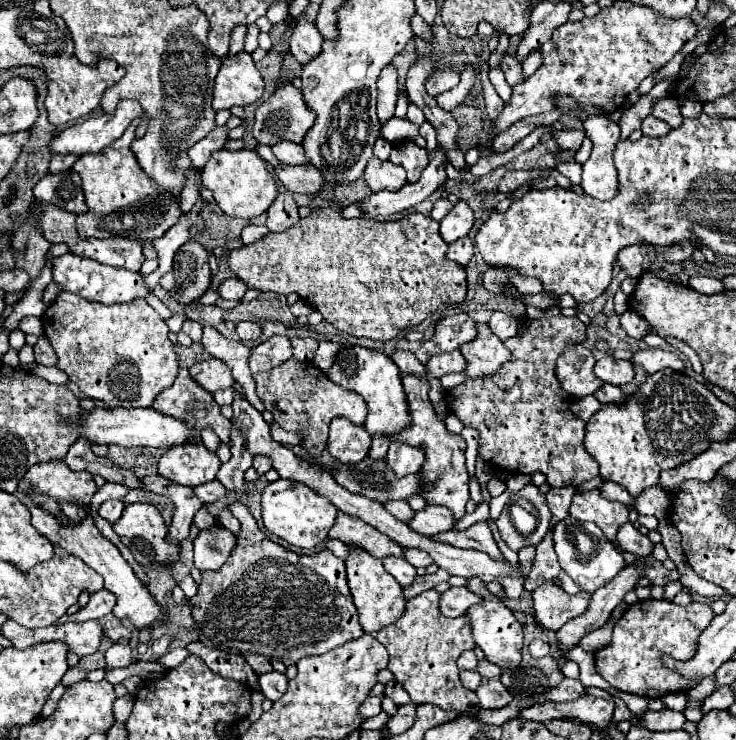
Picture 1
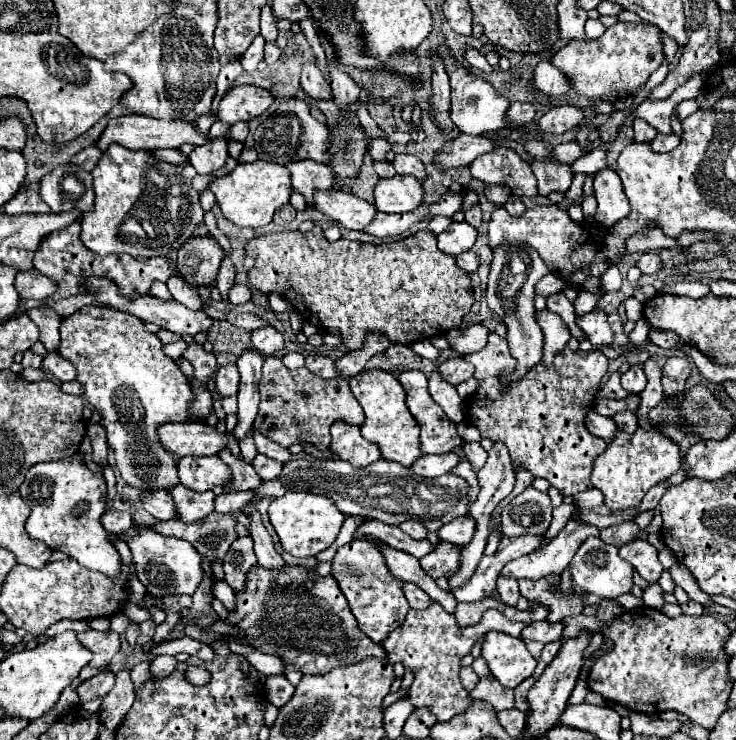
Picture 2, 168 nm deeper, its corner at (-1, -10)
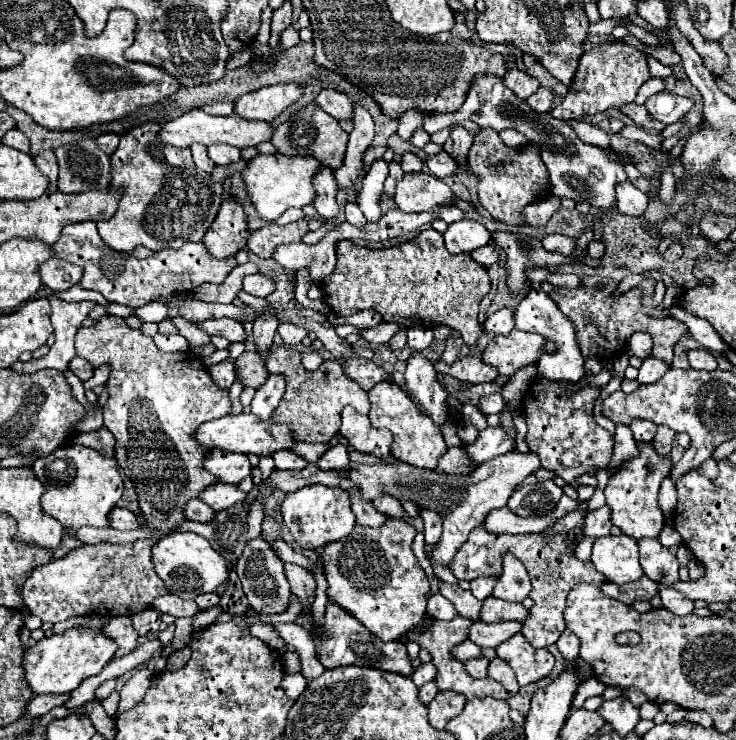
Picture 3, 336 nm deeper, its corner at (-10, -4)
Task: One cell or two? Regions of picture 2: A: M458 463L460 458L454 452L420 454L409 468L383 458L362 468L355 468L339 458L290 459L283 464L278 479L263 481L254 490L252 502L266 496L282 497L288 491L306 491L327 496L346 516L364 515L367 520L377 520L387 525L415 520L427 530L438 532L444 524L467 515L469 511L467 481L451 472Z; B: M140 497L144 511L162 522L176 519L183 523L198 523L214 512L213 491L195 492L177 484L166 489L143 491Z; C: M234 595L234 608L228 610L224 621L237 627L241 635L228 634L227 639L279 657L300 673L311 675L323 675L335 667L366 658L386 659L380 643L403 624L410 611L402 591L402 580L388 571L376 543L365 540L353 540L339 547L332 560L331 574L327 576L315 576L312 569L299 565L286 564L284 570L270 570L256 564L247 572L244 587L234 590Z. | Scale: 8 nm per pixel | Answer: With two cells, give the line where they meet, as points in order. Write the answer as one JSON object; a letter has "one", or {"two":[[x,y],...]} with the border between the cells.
{"A":{"two":[[409,468],[412,473],[428,478],[450,472]]},"B":{"two":[[168,490],[167,493],[172,498],[176,517]]},"C":{"two":[[331,574],[346,599],[358,628],[379,644]]}}

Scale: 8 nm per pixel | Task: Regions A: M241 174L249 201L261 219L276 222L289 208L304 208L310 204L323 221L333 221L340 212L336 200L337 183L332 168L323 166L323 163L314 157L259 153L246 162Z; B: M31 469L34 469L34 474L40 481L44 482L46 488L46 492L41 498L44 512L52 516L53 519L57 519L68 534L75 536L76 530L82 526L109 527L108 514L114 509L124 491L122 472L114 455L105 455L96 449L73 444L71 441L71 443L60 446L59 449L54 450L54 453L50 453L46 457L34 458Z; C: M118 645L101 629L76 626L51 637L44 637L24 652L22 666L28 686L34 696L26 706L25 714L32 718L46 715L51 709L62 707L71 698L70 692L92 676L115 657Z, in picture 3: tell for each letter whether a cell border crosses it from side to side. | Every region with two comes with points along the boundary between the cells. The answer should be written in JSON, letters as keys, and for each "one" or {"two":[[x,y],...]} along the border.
{"A":{"two":[[323,166],[314,175],[312,180],[316,194],[314,200],[310,203]]},"B":"one","C":{"two":[[69,693],[49,692],[34,695]]}}

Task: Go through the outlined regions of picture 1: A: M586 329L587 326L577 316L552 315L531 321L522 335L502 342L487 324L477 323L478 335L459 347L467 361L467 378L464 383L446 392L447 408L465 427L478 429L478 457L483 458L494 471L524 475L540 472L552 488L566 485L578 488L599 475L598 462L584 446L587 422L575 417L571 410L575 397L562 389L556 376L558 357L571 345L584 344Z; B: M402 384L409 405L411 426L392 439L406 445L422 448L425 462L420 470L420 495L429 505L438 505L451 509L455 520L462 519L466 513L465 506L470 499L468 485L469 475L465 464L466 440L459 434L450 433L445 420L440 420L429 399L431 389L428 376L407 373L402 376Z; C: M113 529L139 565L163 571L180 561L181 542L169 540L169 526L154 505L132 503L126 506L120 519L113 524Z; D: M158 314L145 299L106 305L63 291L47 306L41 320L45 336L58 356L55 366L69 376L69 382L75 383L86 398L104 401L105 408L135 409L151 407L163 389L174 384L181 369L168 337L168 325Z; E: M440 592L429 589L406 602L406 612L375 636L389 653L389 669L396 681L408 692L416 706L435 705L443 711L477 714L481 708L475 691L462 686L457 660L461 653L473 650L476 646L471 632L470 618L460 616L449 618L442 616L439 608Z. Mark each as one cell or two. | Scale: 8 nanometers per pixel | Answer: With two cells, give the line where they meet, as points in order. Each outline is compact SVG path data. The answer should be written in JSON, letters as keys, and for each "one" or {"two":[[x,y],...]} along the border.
{"A":{"two":[[504,342],[504,346],[510,352],[510,357],[505,362],[490,374],[467,378]]},"B":"one","C":"one","D":"one","E":"one"}

